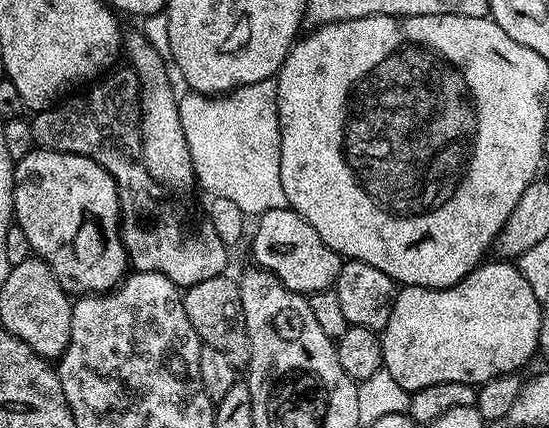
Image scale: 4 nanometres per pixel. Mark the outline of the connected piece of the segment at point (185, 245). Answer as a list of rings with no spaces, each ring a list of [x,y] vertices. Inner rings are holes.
[[[124,69],[114,75],[108,74],[96,82],[92,91],[79,95],[76,99],[64,98],[58,105],[46,111],[36,111],[29,122],[33,129],[33,141],[36,148],[44,151],[64,151],[74,155],[84,155],[97,165],[101,165],[113,177],[119,187],[119,210],[121,212],[121,238],[127,248],[129,263],[135,271],[152,271],[169,277],[175,286],[186,289],[197,285],[197,281],[209,281],[209,277],[224,274],[227,268],[229,248],[213,233],[209,225],[203,225],[200,231],[187,231],[179,220],[179,211],[170,203],[168,192],[155,180],[143,164],[143,136],[141,134],[141,112],[139,110],[139,78],[134,71]]]

